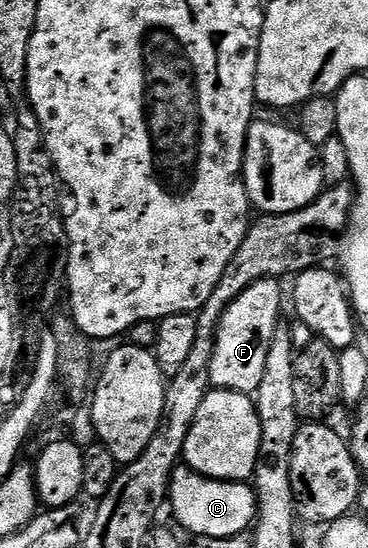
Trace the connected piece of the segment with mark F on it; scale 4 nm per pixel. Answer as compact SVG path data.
M276 279L254 283L226 307L216 329L214 359L210 363L210 379L215 388L252 395L255 394L258 383L262 383L266 351L270 351L270 339L274 339L274 331L282 321L280 285L281 282Z

